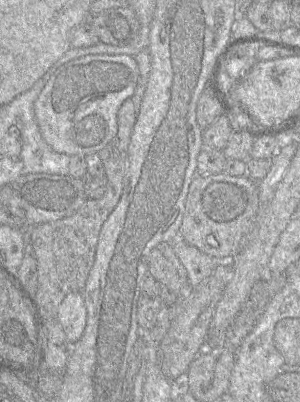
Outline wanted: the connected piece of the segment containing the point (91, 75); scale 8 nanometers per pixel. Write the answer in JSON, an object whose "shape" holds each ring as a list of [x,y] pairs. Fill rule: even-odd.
{"shape":[[[94,54],[79,57],[59,67],[34,102],[41,136],[55,152],[89,155],[102,150],[118,132],[118,111],[131,98],[139,79],[133,56]]]}

